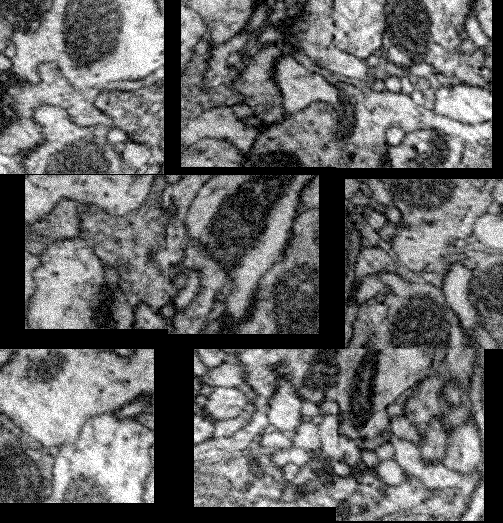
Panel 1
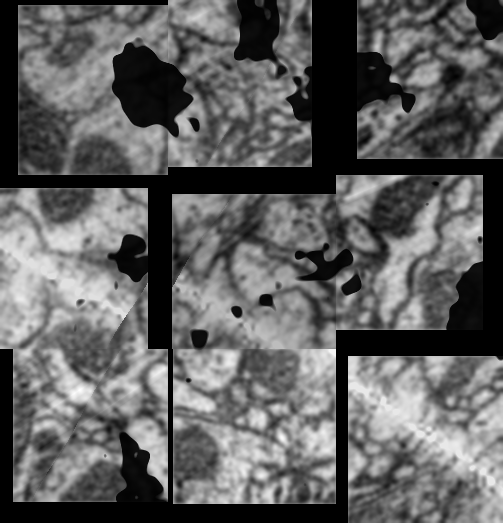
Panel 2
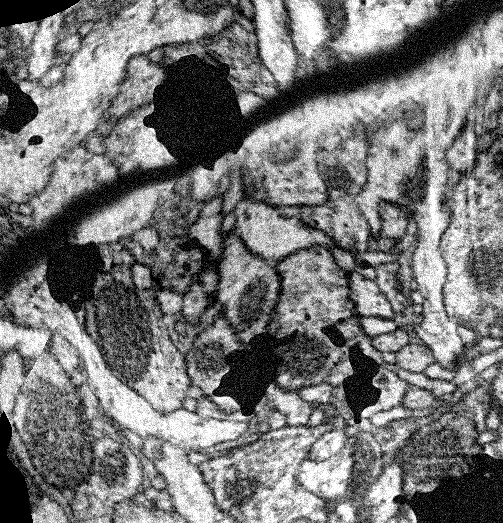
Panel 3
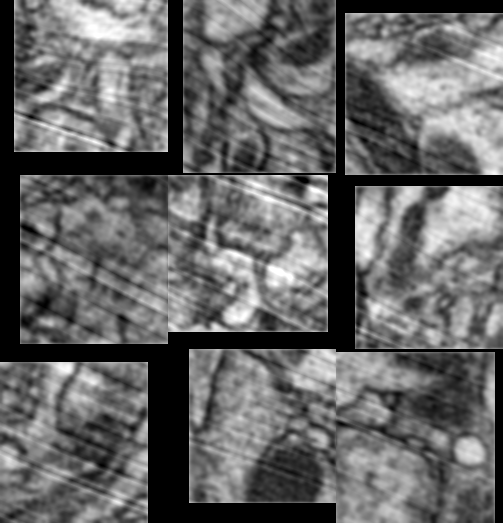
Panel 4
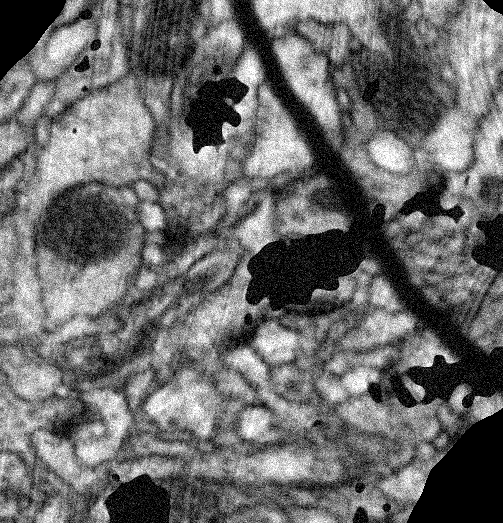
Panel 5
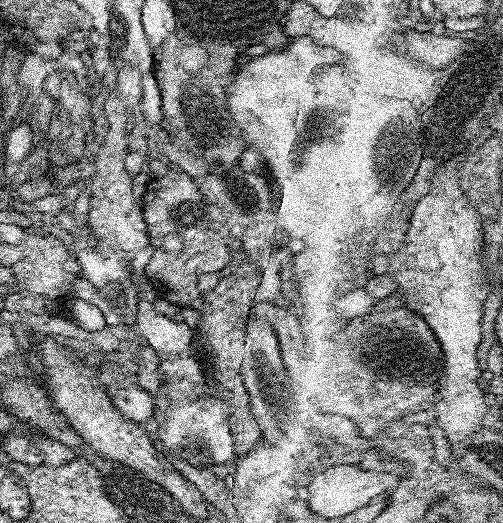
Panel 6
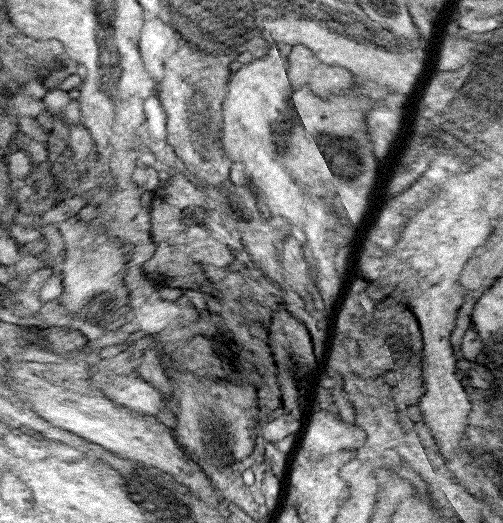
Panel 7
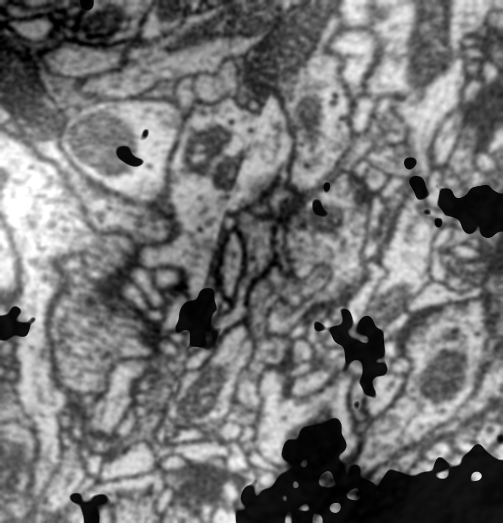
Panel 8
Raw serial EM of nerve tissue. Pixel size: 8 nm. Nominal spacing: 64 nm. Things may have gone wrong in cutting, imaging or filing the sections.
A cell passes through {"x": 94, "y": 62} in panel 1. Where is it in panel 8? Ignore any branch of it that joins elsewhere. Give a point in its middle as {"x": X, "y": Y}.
{"x": 121, "y": 141}

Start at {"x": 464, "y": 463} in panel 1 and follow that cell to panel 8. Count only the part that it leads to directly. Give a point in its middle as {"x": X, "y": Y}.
{"x": 445, "y": 142}

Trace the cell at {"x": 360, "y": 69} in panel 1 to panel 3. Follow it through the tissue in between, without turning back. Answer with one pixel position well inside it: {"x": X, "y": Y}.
{"x": 187, "y": 429}

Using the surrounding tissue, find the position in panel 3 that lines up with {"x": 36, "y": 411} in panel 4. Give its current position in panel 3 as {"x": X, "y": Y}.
{"x": 426, "y": 311}

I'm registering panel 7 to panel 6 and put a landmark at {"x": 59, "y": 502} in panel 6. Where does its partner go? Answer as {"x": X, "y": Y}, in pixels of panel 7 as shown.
{"x": 66, "y": 496}

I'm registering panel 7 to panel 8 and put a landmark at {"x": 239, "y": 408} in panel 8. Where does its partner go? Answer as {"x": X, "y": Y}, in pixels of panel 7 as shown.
{"x": 275, "y": 404}

